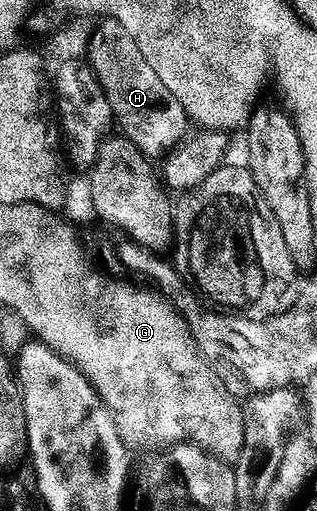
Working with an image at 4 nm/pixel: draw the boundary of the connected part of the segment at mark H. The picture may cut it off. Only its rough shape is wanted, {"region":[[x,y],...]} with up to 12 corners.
{"region":[[116,17],[85,58],[117,130],[143,155],[187,134],[186,111]]}

